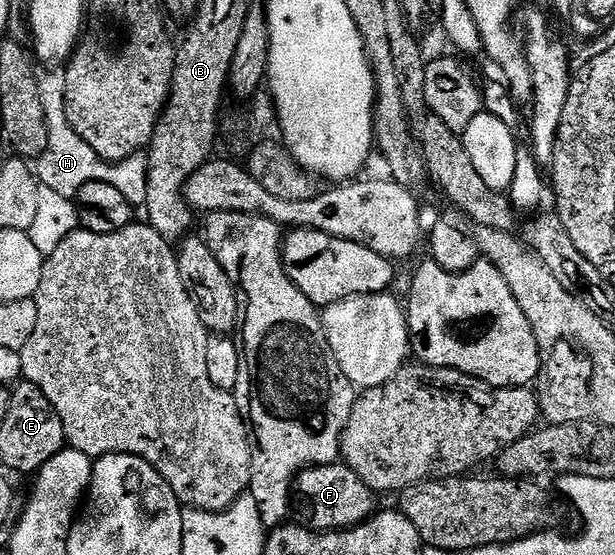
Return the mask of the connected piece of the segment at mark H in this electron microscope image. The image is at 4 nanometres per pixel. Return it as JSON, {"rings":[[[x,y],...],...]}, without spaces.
{"rings":[[[58,70],[52,74],[43,73],[39,77],[41,104],[44,105],[45,119],[48,121],[48,147],[35,161],[34,171],[39,183],[68,199],[78,195],[78,189],[90,182],[112,184],[119,189],[128,202],[138,208],[147,200],[147,160],[146,154],[139,152],[122,162],[106,162],[84,140],[77,136],[68,124],[67,109],[64,108],[64,84],[66,76]]]}

